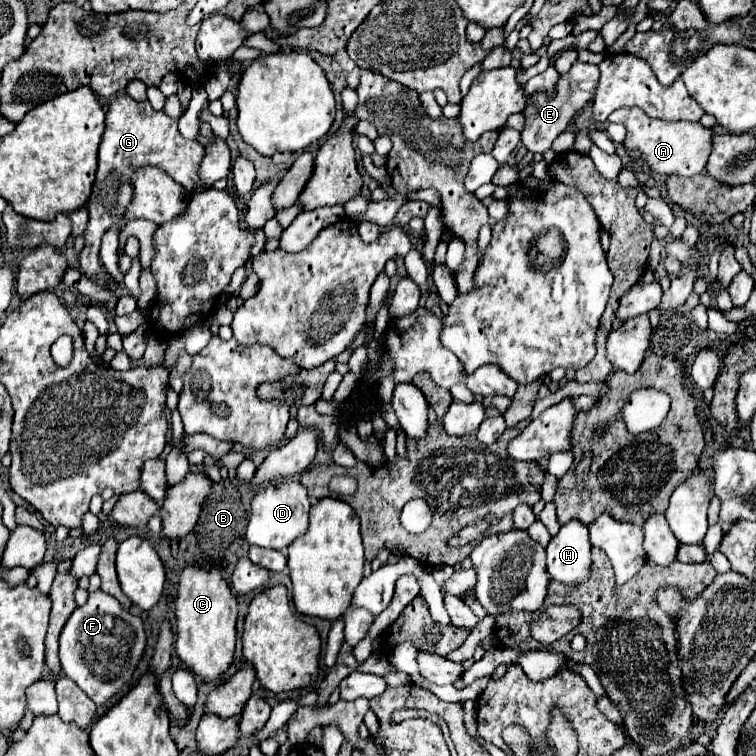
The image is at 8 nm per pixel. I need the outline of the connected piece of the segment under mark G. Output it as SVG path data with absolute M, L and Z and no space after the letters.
M120 94L112 100L110 110L106 114L106 130L100 142L100 156L98 156L98 172L96 172L96 182L92 188L92 196L86 204L88 208L88 228L84 232L84 248L78 254L78 264L80 264L80 272L86 274L88 278L96 278L100 274L102 268L102 258L100 258L100 242L102 236L106 234L106 230L110 226L124 226L124 214L132 202L132 180L130 176L134 174L136 168L144 168L144 166L152 166L152 168L160 168L164 170L174 182L178 182L180 186L184 186L188 192L200 192L204 190L204 182L200 182L198 170L200 170L200 158L204 158L204 146L196 140L186 140L180 132L178 132L178 118L170 118L166 116L164 110L152 110L150 102L138 102L134 98L130 98L128 94Z

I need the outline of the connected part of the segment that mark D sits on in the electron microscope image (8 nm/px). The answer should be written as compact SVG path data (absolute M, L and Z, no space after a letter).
M280 482L270 484L268 488L260 490L252 498L252 516L246 528L246 540L254 546L272 548L272 550L286 550L298 536L308 530L308 510L310 500L300 482Z

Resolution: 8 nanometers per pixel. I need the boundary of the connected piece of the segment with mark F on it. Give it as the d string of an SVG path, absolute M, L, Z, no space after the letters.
M100 590L90 592L88 602L76 608L60 634L60 664L64 674L96 704L108 706L134 682L134 672L146 648L144 624L126 612L116 598Z

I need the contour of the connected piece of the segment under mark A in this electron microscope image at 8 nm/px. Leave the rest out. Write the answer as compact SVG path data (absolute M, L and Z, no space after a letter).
M620 108L612 114L614 122L622 122L628 130L624 140L626 152L640 152L640 160L656 174L680 174L680 176L696 176L704 170L706 160L710 156L710 138L712 130L704 128L700 122L668 122L646 116L640 108Z

